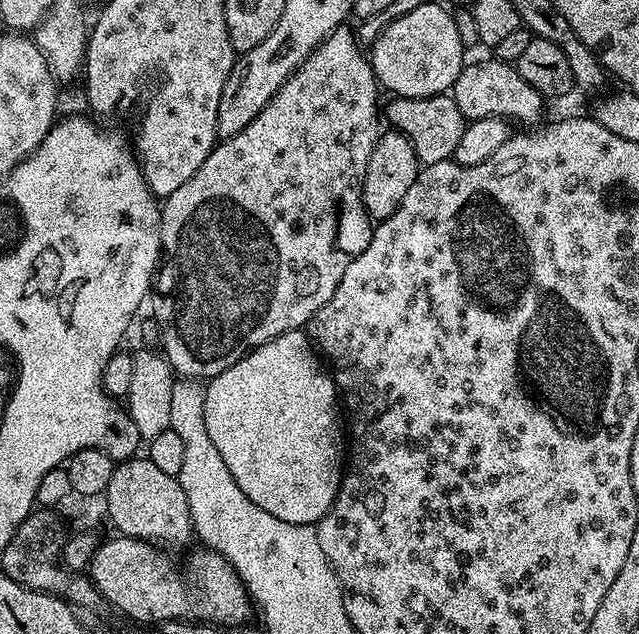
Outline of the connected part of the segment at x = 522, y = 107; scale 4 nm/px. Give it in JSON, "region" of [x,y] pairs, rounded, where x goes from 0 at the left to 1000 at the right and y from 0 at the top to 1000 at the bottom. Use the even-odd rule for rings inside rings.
{"region":[[[775,91],[751,95],[746,101],[728,99],[725,110],[706,136],[704,150],[707,159],[717,167],[717,174],[723,174],[728,191],[762,183],[787,183],[797,192],[815,189],[820,199],[839,199],[844,197],[839,194],[844,192],[845,181],[851,177],[851,164],[854,164],[853,153],[845,151],[842,142],[836,142],[836,136],[829,136],[829,129],[823,129],[823,123],[817,123],[817,117],[811,117],[811,110],[803,103]]]}

